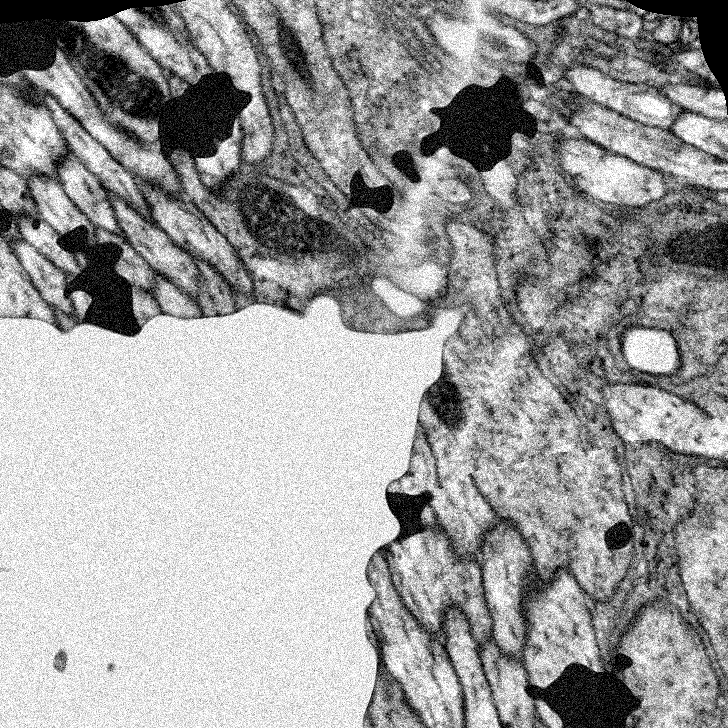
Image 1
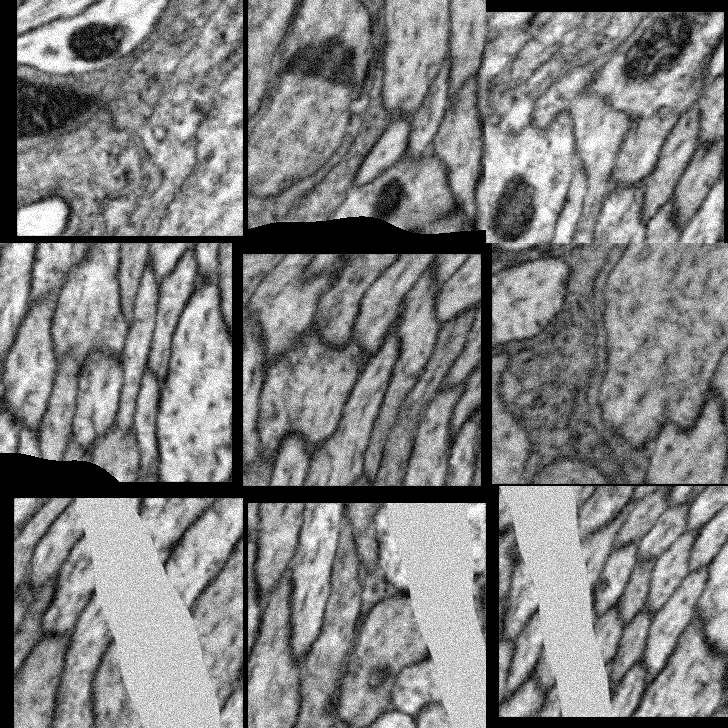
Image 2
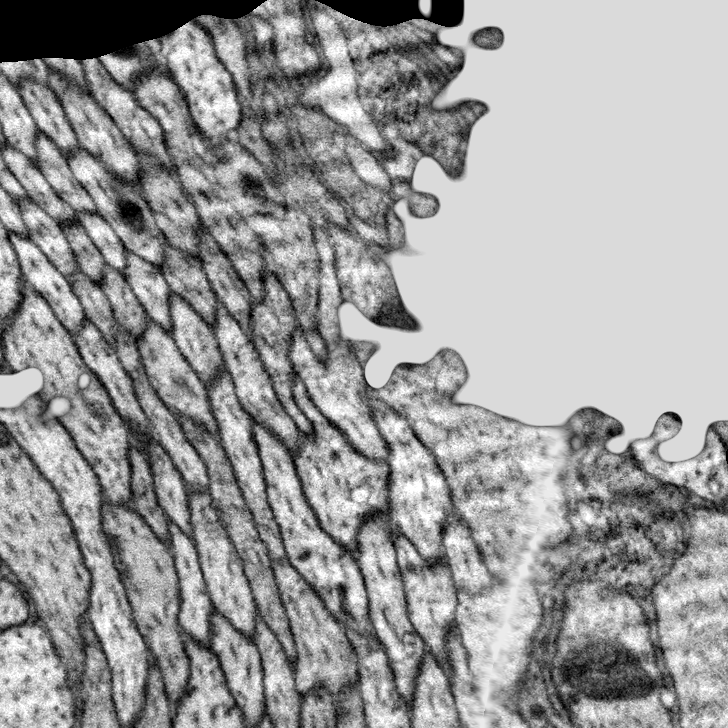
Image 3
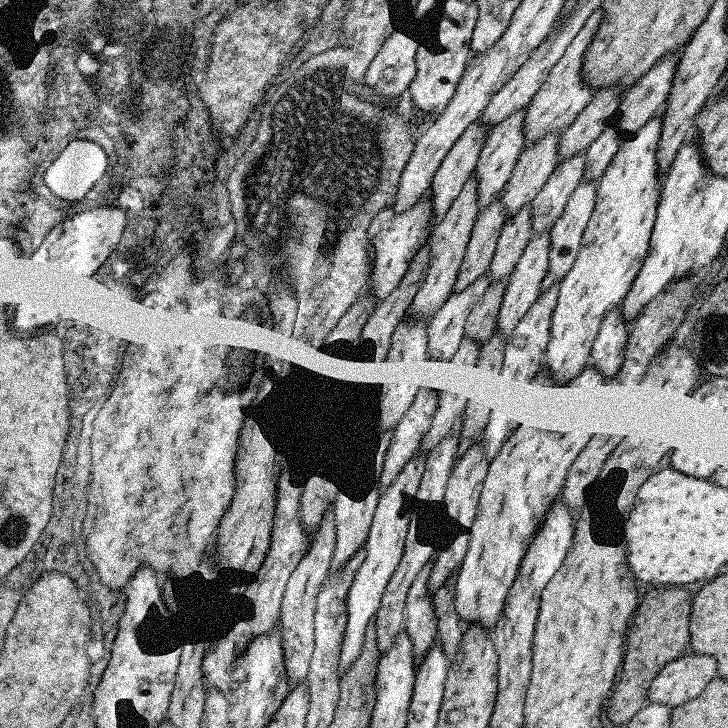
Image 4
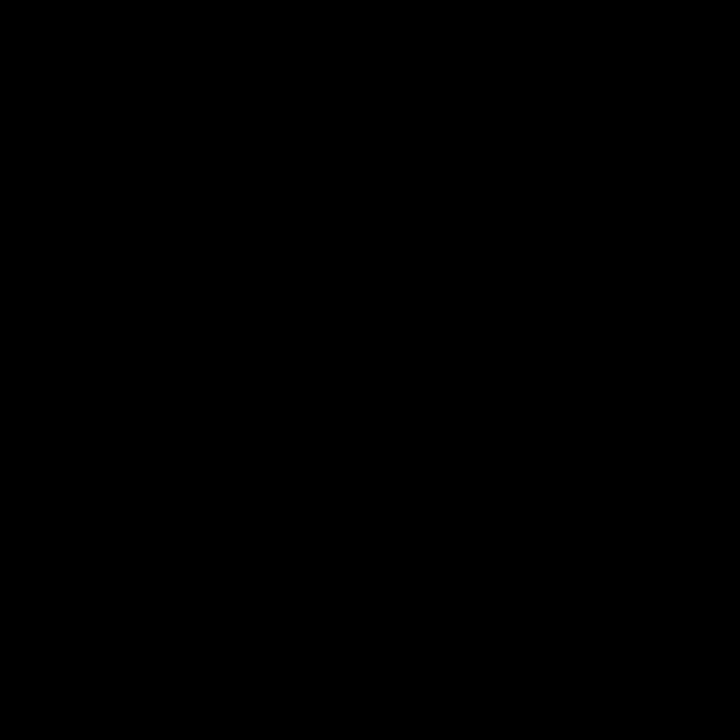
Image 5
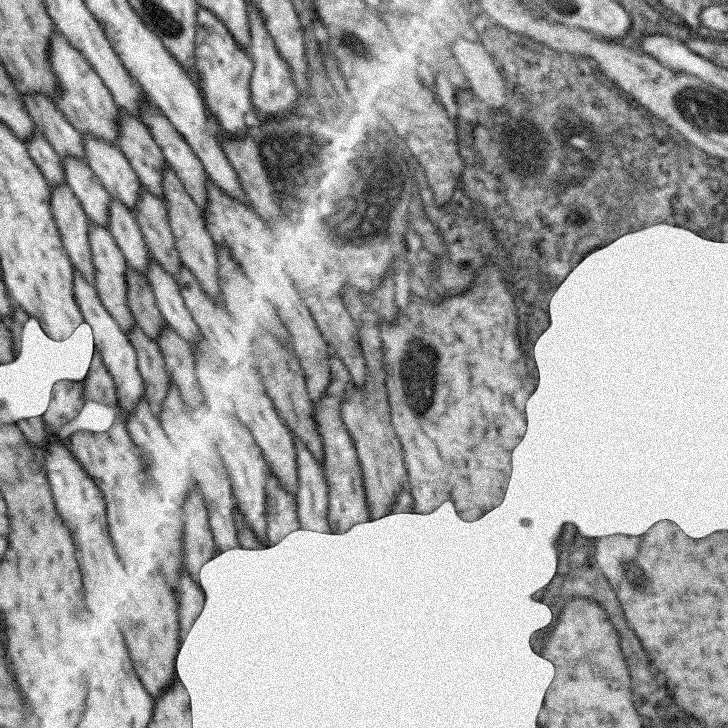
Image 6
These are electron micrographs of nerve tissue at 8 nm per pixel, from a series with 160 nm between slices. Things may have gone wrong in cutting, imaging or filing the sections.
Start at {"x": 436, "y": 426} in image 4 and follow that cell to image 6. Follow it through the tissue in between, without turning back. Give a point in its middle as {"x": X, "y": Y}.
{"x": 180, "y": 361}

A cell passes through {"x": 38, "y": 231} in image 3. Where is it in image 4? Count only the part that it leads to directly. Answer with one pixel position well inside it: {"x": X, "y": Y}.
{"x": 522, "y": 291}

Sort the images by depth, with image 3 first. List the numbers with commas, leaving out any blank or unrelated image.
3, 2, 1, 6, 4

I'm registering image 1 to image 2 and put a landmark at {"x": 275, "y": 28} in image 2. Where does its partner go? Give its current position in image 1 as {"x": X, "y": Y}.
{"x": 719, "y": 638}

